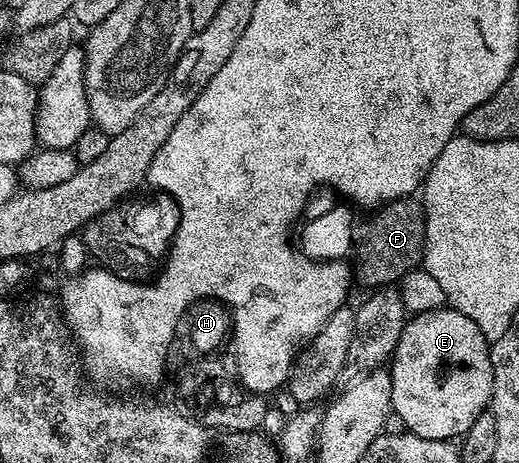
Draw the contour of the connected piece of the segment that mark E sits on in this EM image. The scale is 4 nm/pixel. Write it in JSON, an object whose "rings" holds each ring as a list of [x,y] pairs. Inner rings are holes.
{"rings":[[[445,307],[415,314],[405,320],[398,347],[392,352],[392,411],[405,430],[431,441],[463,438],[474,427],[474,419],[489,408],[492,399],[492,351],[490,342],[478,331],[474,319],[466,319],[457,309]]]}

